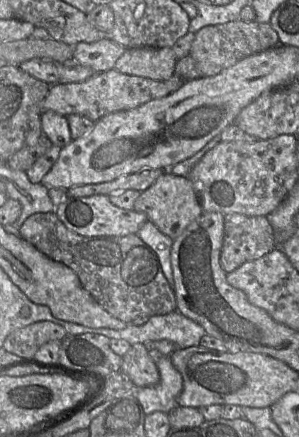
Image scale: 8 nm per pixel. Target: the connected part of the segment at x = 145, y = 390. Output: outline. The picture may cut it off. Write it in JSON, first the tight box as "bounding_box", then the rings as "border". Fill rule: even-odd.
{"bounding_box":[133,356,183,415],"border":[[[162,356],[156,364],[160,381],[150,387],[134,386],[133,395],[140,402],[146,415],[156,411],[169,413],[179,406],[178,398],[183,390],[183,377],[174,367],[170,356]]]}

